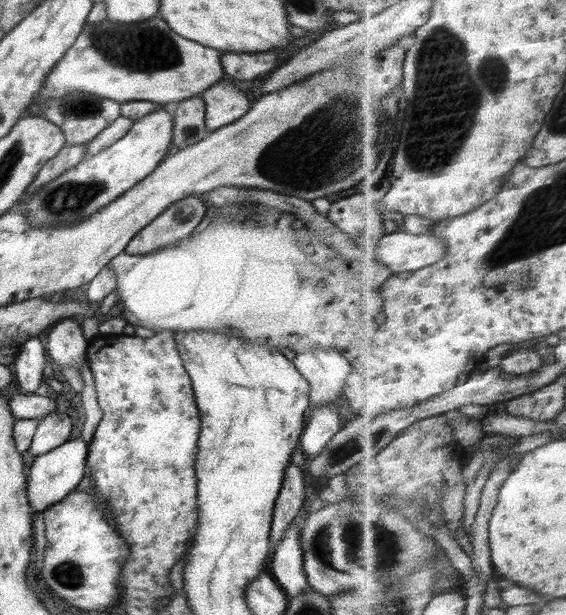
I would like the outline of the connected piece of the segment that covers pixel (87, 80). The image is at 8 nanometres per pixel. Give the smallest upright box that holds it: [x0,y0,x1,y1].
[25,19,224,116]

